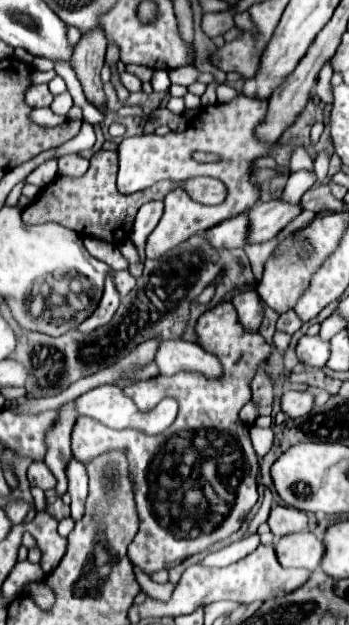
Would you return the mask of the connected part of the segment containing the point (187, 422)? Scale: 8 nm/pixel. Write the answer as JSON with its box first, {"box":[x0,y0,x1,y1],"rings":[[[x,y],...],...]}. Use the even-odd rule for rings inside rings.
{"box":[72,302,272,574],"rings":[[[222,302],[202,314],[196,324],[198,344],[218,354],[226,370],[222,382],[210,382],[202,374],[178,372],[174,376],[158,374],[156,378],[124,386],[124,394],[134,400],[140,412],[150,412],[164,396],[178,398],[180,414],[174,426],[152,436],[134,428],[112,432],[84,418],[74,424],[72,452],[78,462],[86,466],[108,450],[120,450],[128,460],[140,516],[140,530],[128,546],[128,558],[132,566],[146,574],[178,564],[234,534],[258,500],[258,454],[238,412],[252,396],[252,372],[270,356],[272,346],[260,334],[242,330],[236,316],[236,308],[230,302]]]}

